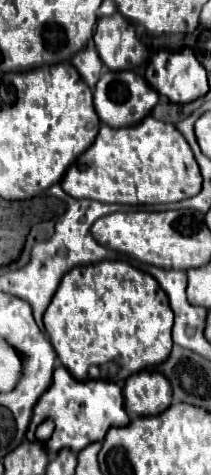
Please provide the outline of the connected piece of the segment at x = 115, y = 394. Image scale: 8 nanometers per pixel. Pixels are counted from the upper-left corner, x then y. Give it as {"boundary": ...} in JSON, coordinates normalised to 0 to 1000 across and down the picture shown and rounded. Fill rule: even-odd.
{"boundary":[[[303,771],[256,783],[246,813],[199,829],[190,846],[171,851],[171,863],[161,863],[161,876],[142,888],[142,905],[133,905],[142,931],[161,926],[171,897],[199,893],[218,880],[237,880],[256,888],[256,914],[218,931],[218,947],[237,956],[284,952],[294,943],[322,943],[351,956],[370,956],[417,935],[474,931],[531,897],[597,897],[616,888],[607,872],[588,863],[578,821],[550,808],[531,808],[531,804],[379,804],[370,808],[370,800]]]}

